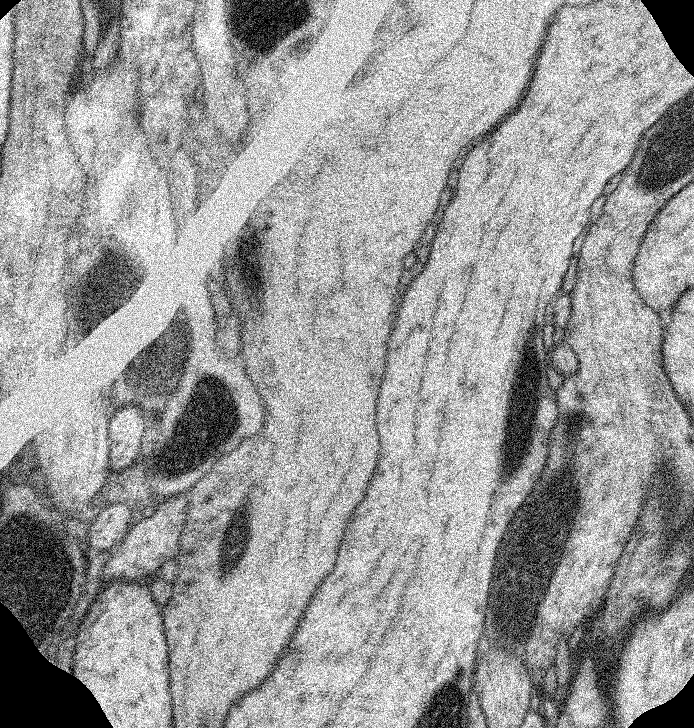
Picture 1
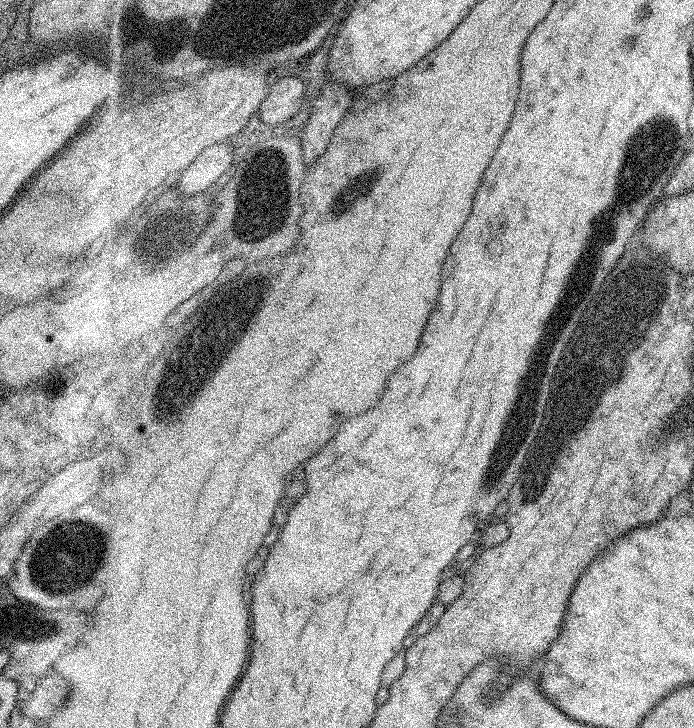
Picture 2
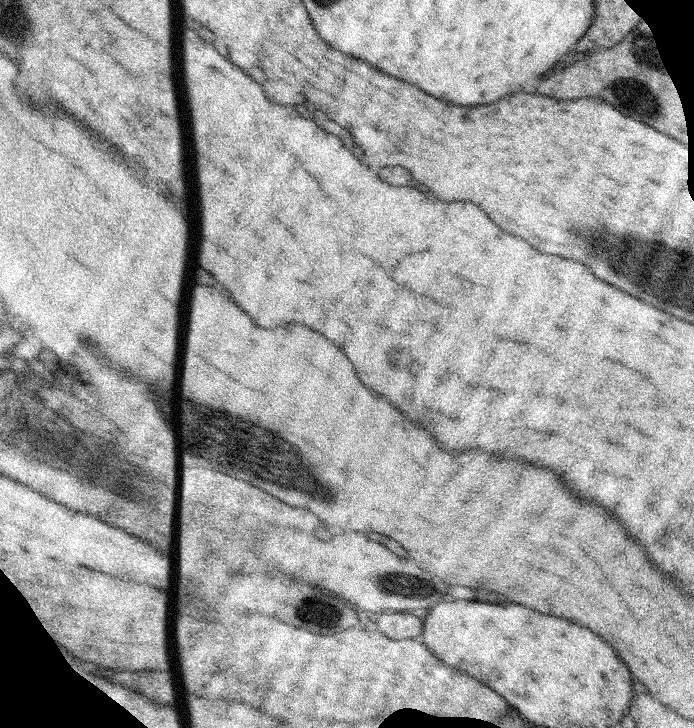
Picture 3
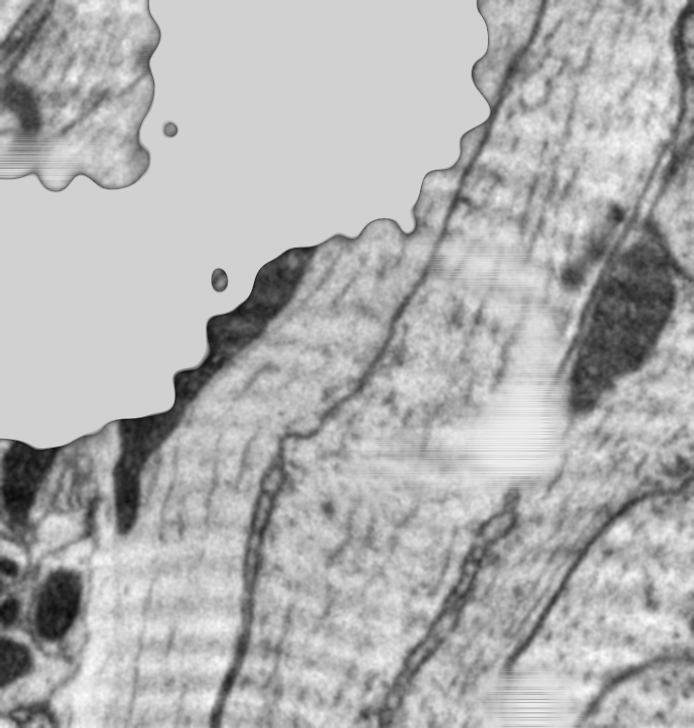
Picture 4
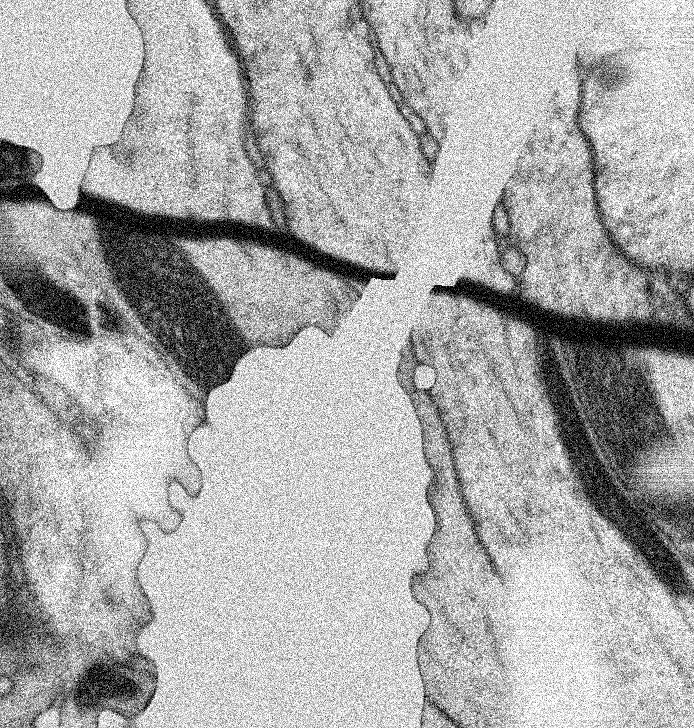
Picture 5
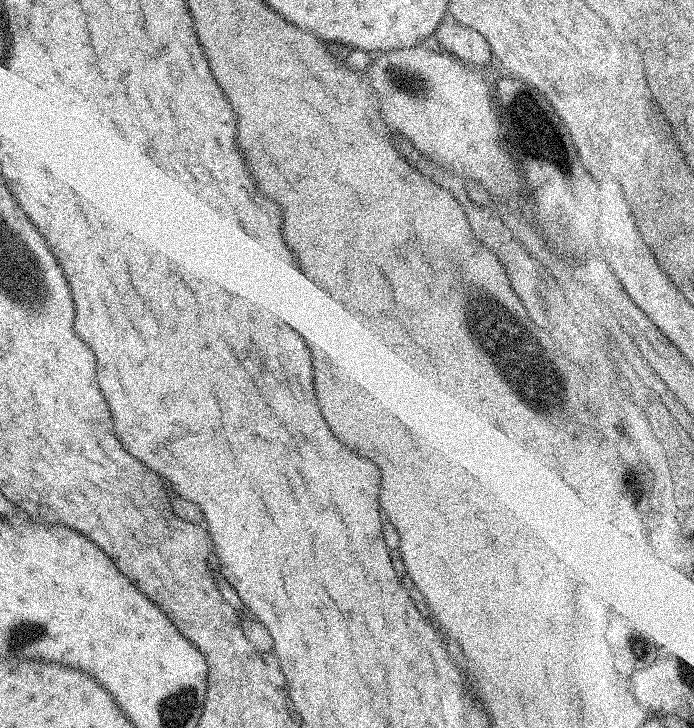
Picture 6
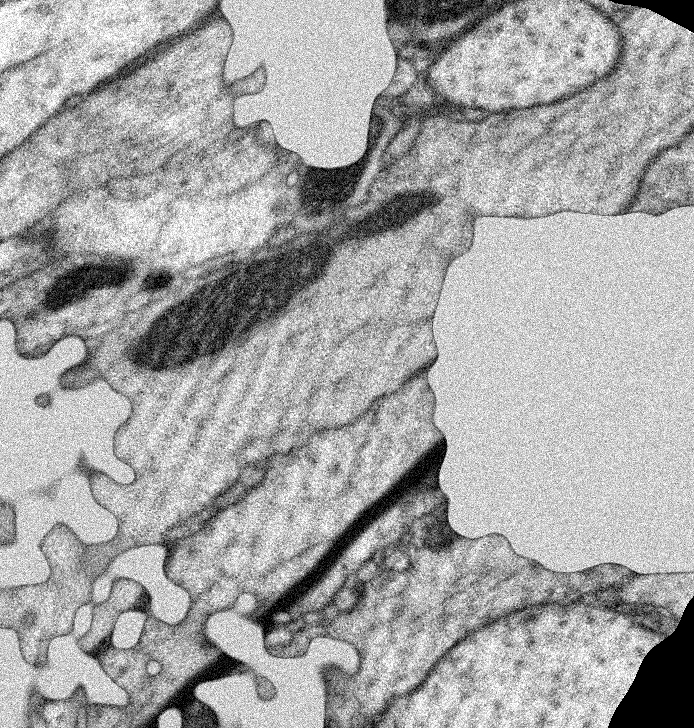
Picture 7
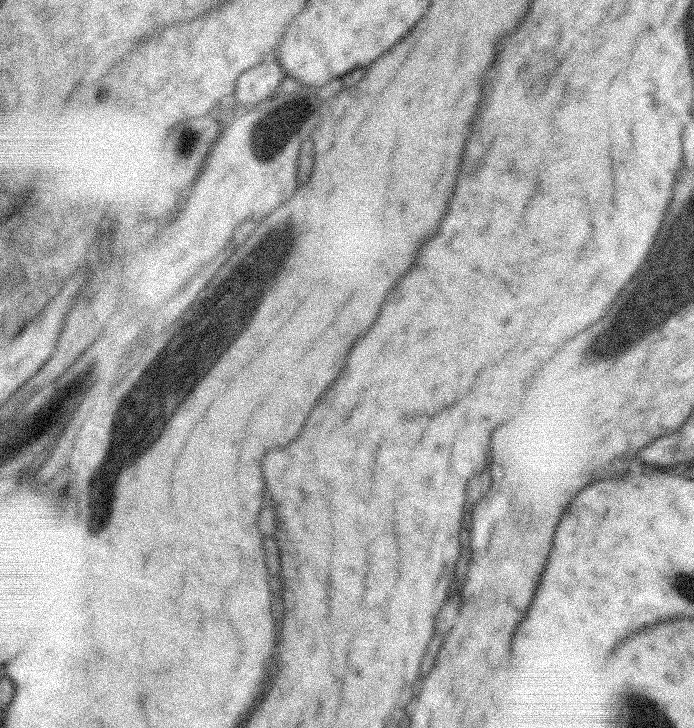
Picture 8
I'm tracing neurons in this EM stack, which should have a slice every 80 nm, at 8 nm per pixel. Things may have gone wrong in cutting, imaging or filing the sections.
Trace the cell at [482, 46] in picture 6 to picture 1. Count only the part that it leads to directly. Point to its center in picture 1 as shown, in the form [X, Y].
[112, 523]

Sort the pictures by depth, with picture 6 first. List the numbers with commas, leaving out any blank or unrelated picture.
6, 3, 8, 4, 5, 7, 2, 1

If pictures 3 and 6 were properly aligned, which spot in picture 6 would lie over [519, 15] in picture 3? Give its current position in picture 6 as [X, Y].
[9, 589]

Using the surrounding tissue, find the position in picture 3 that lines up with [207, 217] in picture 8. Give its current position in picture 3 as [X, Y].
[298, 552]

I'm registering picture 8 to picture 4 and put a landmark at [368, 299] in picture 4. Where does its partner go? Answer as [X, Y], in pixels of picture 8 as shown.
[359, 283]

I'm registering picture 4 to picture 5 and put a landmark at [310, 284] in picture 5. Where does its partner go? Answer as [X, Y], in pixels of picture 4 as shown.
[299, 392]

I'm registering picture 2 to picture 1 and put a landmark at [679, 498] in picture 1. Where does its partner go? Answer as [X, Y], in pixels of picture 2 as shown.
[651, 483]

